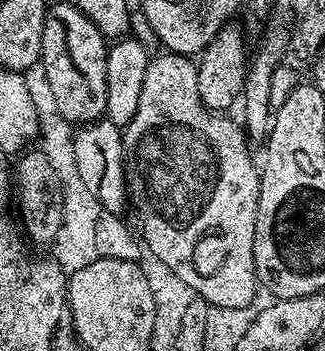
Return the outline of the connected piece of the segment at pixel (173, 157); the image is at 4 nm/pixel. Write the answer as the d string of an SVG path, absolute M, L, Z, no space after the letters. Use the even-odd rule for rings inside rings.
M168 50L154 55L147 66L147 75L143 78L143 94L139 94L139 110L135 110L135 118L124 125L123 139L125 142L125 187L131 208L137 211L137 220L141 223L140 239L147 249L148 255L159 258L166 266L175 270L176 276L191 286L194 295L217 308L245 308L257 296L256 268L254 266L254 232L257 199L261 193L261 174L258 165L253 165L253 156L249 153L251 147L247 133L240 123L228 120L228 115L213 112L199 98L199 78L197 65L188 56L179 56Z

